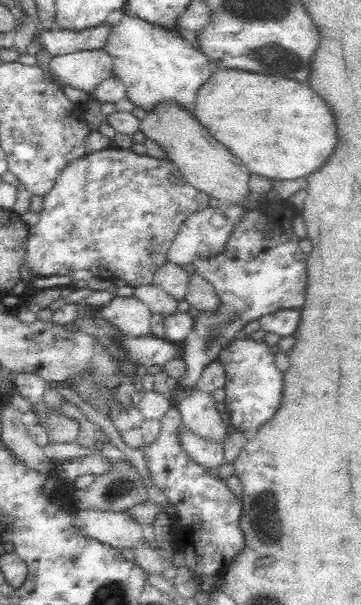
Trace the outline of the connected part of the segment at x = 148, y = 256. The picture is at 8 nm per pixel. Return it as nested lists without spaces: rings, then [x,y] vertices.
[[[109,146],[107,148],[83,153],[81,156],[74,158],[71,162],[68,162],[59,174],[55,178],[55,182],[51,185],[51,188],[42,194],[43,207],[38,213],[39,220],[37,224],[29,227],[28,239],[26,242],[26,263],[24,268],[27,268],[27,272],[34,276],[34,278],[41,278],[41,276],[53,276],[58,274],[61,268],[65,267],[70,270],[87,269],[90,270],[95,276],[99,276],[105,279],[123,279],[133,286],[134,284],[151,283],[152,276],[158,265],[162,265],[164,254],[169,248],[175,231],[179,228],[181,221],[195,209],[204,207],[209,202],[209,193],[207,191],[199,190],[197,187],[191,185],[187,180],[179,173],[179,170],[175,168],[172,160],[167,157],[155,158],[149,156],[146,153],[137,154],[137,152],[131,151],[131,149],[121,149],[116,146]]]

